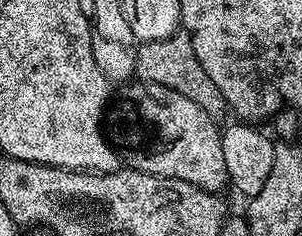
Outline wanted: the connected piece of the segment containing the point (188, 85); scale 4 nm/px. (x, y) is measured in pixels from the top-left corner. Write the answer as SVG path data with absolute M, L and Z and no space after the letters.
M177 31L165 39L142 42L136 48L135 55L137 57L135 77L138 80L161 83L161 87L170 87L171 90L187 96L193 103L197 103L197 107L201 107L201 111L216 119L222 118L222 113L228 112L221 91L217 91L213 79L209 79L205 67L201 67L201 63L197 60L197 51L193 51L193 43L186 31Z

